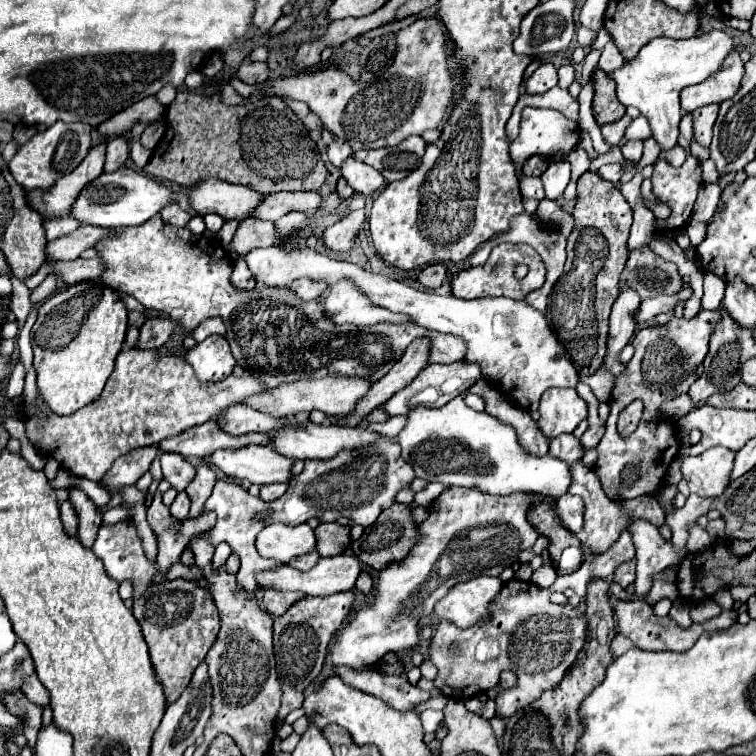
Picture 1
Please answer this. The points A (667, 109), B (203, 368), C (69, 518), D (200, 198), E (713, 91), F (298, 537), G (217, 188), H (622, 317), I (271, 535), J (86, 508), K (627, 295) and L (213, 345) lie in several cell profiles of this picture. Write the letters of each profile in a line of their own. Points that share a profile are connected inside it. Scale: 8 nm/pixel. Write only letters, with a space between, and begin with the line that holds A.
A
B L
C
D G
E
F I
H K
J

